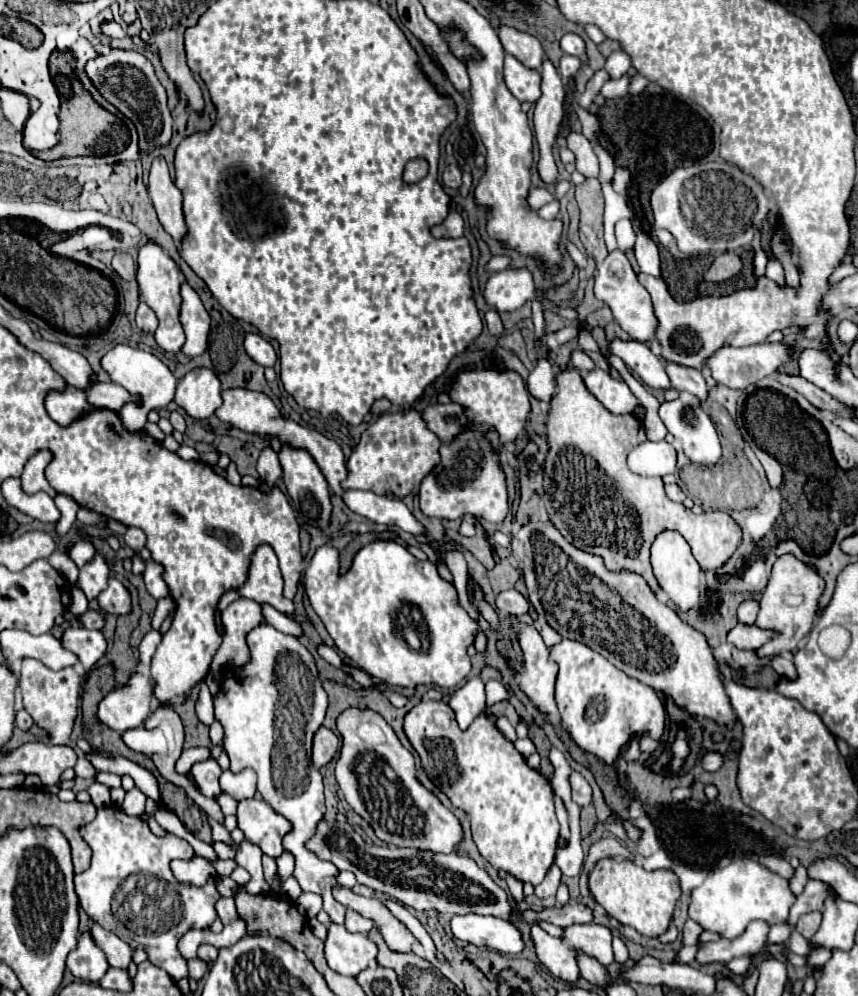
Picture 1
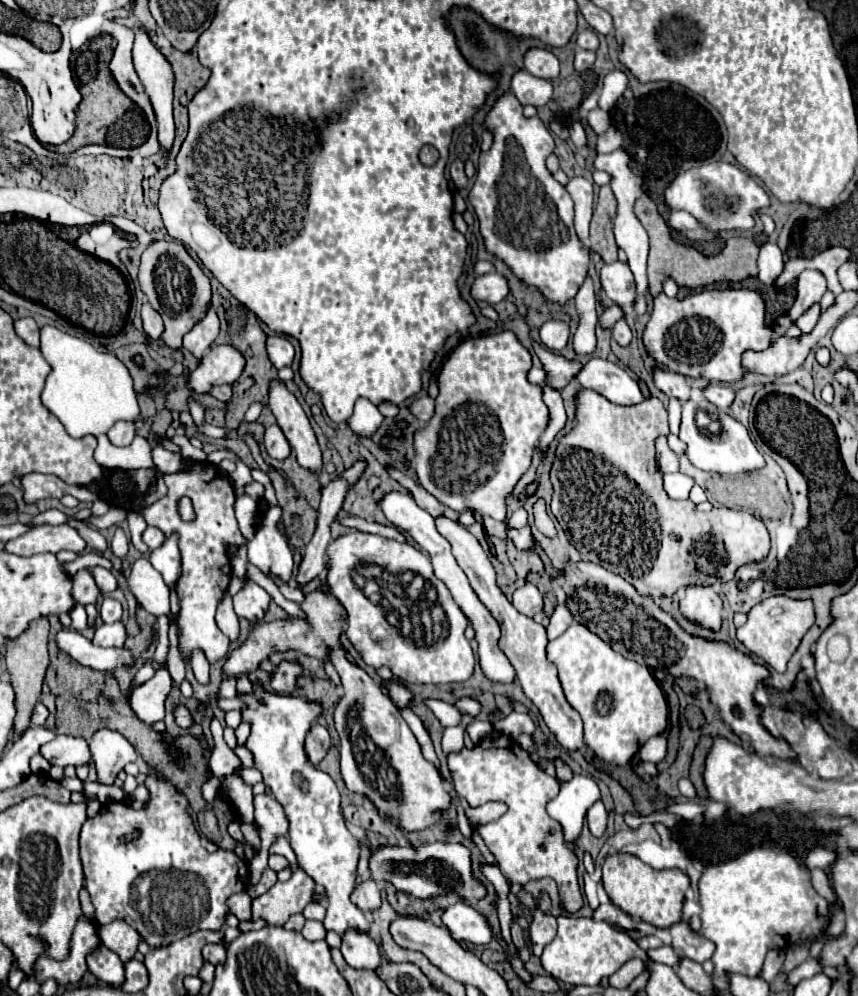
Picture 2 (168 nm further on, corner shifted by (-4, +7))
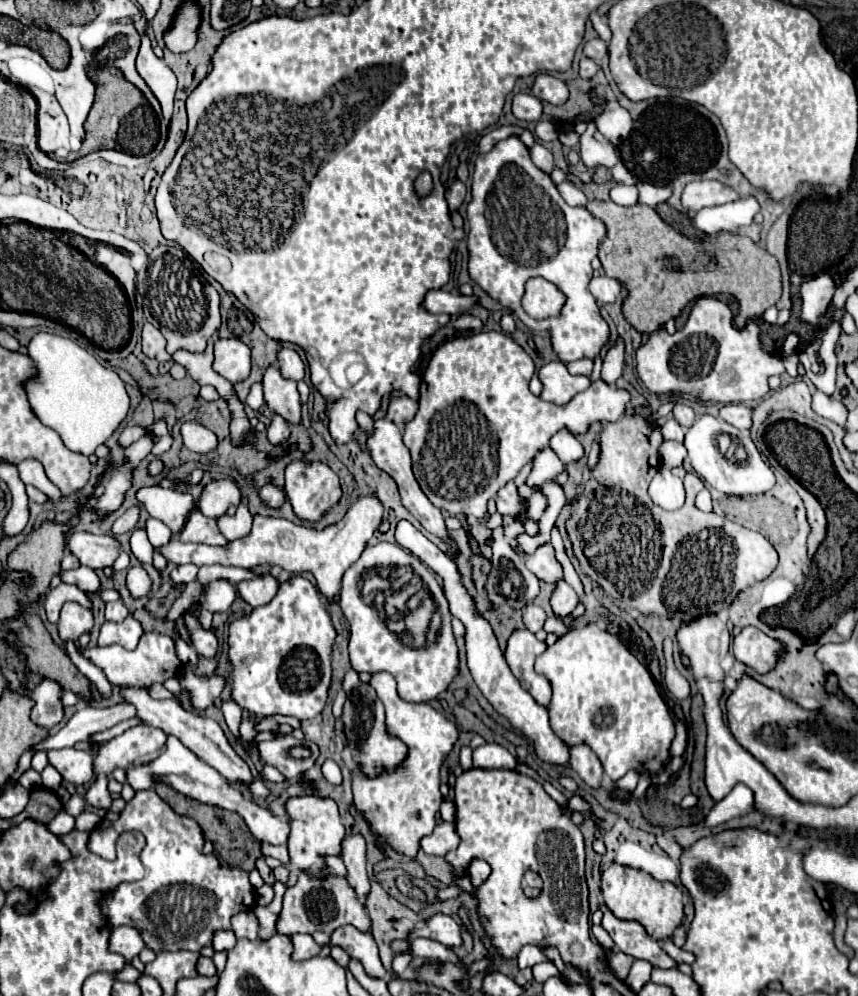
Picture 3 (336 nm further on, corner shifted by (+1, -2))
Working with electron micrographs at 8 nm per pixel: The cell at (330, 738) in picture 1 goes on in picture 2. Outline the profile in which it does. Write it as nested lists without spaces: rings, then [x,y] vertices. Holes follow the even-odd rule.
[[[314,723],[312,731],[306,735],[306,753],[312,765],[318,765],[330,749],[330,733],[324,725]]]

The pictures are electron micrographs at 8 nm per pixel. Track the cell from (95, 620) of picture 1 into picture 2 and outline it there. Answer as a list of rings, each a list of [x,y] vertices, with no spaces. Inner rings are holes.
[[[106,597],[100,605],[100,617],[104,623],[116,623],[122,617],[122,605],[110,597]]]

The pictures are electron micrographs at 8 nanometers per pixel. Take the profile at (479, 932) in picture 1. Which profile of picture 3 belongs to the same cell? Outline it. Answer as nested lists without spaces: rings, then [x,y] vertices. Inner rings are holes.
[[[445,914],[431,916],[423,928],[415,928],[409,934],[409,938],[419,938],[419,936],[437,940],[445,946],[461,946],[461,928],[451,916],[445,916]]]

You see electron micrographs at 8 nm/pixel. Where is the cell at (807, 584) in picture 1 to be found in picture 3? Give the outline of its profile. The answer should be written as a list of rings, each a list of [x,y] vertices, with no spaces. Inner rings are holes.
[[[747,626],[741,630],[739,636],[735,636],[733,650],[735,650],[735,658],[739,662],[747,664],[757,674],[765,674],[771,668],[775,668],[779,642],[769,640],[769,636],[763,634],[759,628]]]

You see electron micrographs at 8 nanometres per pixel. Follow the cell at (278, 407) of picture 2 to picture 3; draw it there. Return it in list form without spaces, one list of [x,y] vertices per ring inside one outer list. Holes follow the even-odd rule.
[[[271,364],[267,368],[263,376],[263,392],[271,412],[283,416],[285,420],[291,420],[291,424],[297,424],[301,420],[297,382],[291,378],[283,378],[277,364]]]

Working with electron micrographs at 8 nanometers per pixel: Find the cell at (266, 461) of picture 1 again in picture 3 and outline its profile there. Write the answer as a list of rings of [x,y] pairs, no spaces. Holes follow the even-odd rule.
[[[273,416],[273,422],[269,426],[269,442],[275,446],[283,446],[291,434],[291,424],[283,416]]]

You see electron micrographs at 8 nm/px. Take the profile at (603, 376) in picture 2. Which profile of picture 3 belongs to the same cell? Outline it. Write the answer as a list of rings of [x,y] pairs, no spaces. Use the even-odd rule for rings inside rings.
[[[473,332],[467,336],[457,336],[441,344],[423,374],[419,390],[419,408],[413,420],[405,424],[403,442],[413,458],[413,474],[425,492],[425,496],[437,506],[447,510],[451,516],[487,516],[487,502],[513,480],[519,470],[533,460],[533,456],[545,448],[553,434],[559,430],[569,430],[573,436],[585,434],[595,422],[615,422],[625,414],[629,392],[609,386],[603,380],[591,384],[587,392],[581,392],[565,406],[545,402],[531,394],[529,382],[535,374],[535,364],[531,356],[503,332]]]

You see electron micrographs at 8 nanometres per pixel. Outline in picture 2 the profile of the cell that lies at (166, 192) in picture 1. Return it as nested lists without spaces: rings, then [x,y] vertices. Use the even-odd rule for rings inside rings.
[[[146,31],[136,33],[134,43],[134,69],[144,83],[148,97],[156,111],[158,143],[164,155],[172,151],[174,121],[172,121],[172,69],[162,53],[150,43]]]

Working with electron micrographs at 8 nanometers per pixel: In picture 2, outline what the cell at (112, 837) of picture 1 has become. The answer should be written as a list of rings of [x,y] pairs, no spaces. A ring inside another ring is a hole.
[[[152,777],[146,779],[146,787],[152,791],[152,799],[144,811],[136,811],[126,803],[108,803],[104,809],[98,811],[96,817],[88,819],[80,833],[80,857],[84,865],[84,881],[90,893],[90,901],[96,909],[98,923],[110,923],[114,919],[126,921],[134,927],[140,937],[150,947],[166,947],[184,935],[190,935],[198,929],[220,929],[228,915],[226,899],[232,893],[244,891],[248,887],[248,865],[240,859],[234,851],[216,851],[208,853],[202,843],[200,835],[194,829],[192,817],[186,811],[188,801],[182,793],[178,793],[168,781],[156,781]],[[138,831],[140,835],[132,841],[122,843],[124,835],[132,835]],[[140,881],[150,883],[150,895],[140,895],[138,901],[132,899],[132,889],[140,887]]]

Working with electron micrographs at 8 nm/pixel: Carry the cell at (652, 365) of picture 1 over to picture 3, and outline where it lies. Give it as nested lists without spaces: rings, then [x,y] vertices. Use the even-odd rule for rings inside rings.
[[[675,404],[673,416],[675,416],[675,420],[677,420],[683,428],[693,426],[693,422],[695,422],[695,418],[697,418],[695,412],[693,412],[689,406],[685,406],[685,404]]]

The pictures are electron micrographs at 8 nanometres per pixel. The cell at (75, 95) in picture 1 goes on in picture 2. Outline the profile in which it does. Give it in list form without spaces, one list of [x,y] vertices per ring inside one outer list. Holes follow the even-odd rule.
[[[108,35],[94,37],[84,53],[80,55],[80,67],[76,67],[76,79],[80,85],[82,103],[76,109],[76,133],[70,141],[58,145],[58,153],[72,153],[84,145],[114,145],[114,147],[138,147],[150,135],[150,123],[142,115],[142,111],[118,89],[116,81],[108,71],[108,59],[112,57],[112,47]]]

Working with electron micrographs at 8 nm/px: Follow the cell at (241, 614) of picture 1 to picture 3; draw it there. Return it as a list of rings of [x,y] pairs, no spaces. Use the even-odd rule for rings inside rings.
[[[263,574],[263,576],[251,578],[251,580],[239,582],[237,590],[245,602],[249,602],[253,608],[257,608],[257,606],[267,604],[267,600],[271,600],[271,596],[275,596],[275,592],[279,590],[279,582],[271,574]]]

